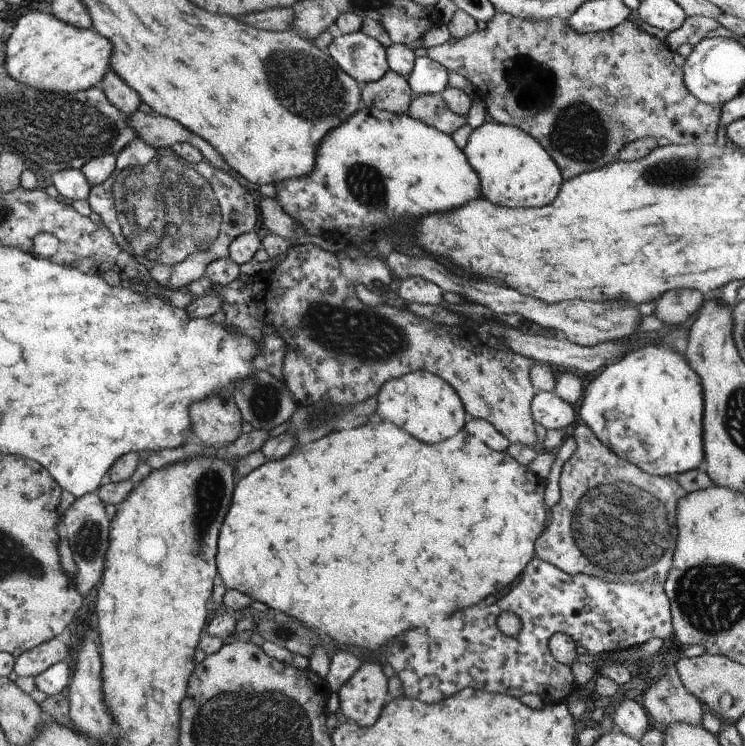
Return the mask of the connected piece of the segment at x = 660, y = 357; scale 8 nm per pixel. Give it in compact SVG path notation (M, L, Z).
M668 341L648 344L629 350L625 356L604 367L588 384L580 404L584 424L610 449L624 460L651 475L674 477L682 471L698 467L705 458L702 414L704 395L701 378Z

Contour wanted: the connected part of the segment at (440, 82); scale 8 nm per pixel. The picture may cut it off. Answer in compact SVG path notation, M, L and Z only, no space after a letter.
M428 56L416 57L407 81L414 94L441 94L447 87L448 72L449 70Z

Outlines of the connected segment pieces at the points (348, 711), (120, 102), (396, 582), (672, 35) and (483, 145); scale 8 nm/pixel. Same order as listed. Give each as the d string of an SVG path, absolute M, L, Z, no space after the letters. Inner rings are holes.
M364 662L340 687L339 704L349 722L372 726L388 701L389 678L380 664Z
M108 70L100 82L107 99L126 117L138 111L142 98L137 91L130 88L114 71Z
M384 420L378 424L364 424L354 430L328 434L328 438L310 442L304 450L294 450L292 454L278 460L267 460L236 484L220 528L220 578L228 590L238 590L253 601L266 604L277 617L298 618L300 622L310 624L320 634L324 632L344 646L378 650L402 632L414 626L428 626L428 622L436 622L436 618L446 618L460 608L474 606L486 596L496 595L496 592L501 591L500 588L508 588L519 578L534 558L536 539L548 523L548 511L544 504L545 484L546 481L535 475L528 466L516 462L506 451L490 450L465 429L440 444L426 444L408 434L404 428Z
M687 16L684 24L678 30L669 32L664 41L671 51L676 51L683 43L689 43L694 46L705 39L709 32L719 27L721 27L721 24L714 18L708 18L708 16Z
M493 121L473 128L463 151L479 176L481 196L503 207L546 206L556 198L565 181L546 149L531 134L512 125Z

